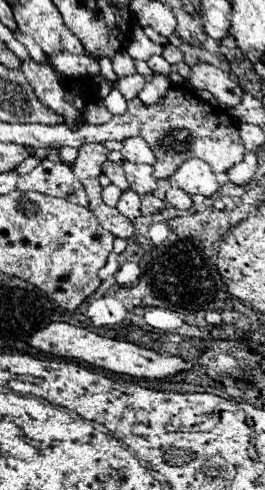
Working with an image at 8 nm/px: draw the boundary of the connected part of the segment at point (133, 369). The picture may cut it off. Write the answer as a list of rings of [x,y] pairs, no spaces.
[[[50,323],[48,327],[36,331],[30,337],[30,345],[34,349],[40,349],[40,351],[56,355],[56,357],[80,359],[94,367],[100,367],[100,369],[106,369],[112,373],[120,373],[120,375],[132,375],[138,379],[160,379],[160,377],[168,377],[168,375],[174,375],[184,369],[192,369],[192,365],[180,357],[164,357],[164,355],[144,349],[140,345],[134,345],[134,343],[128,343],[122,339],[108,339],[108,337],[96,335],[88,329],[74,327],[70,323]]]

